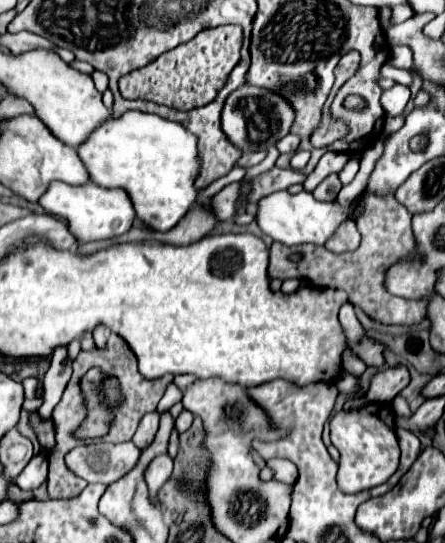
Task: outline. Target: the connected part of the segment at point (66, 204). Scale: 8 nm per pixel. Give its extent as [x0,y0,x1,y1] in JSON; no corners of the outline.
[39,181,135,243]

